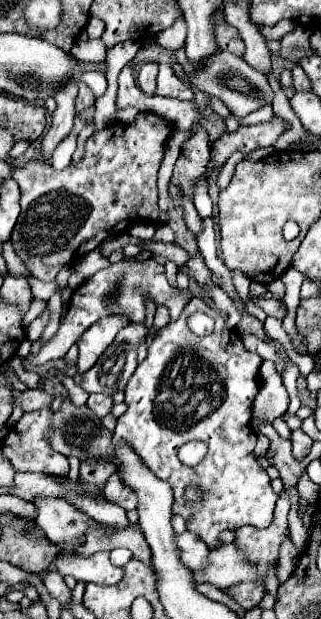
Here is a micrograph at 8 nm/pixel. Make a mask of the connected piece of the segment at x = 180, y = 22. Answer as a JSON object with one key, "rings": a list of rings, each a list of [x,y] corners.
{"rings":[[[178,16],[178,20],[174,22],[172,28],[160,32],[156,36],[156,42],[162,46],[162,48],[168,48],[168,50],[178,50],[178,48],[184,48],[184,40],[186,40],[186,22],[184,22],[184,16]]]}

